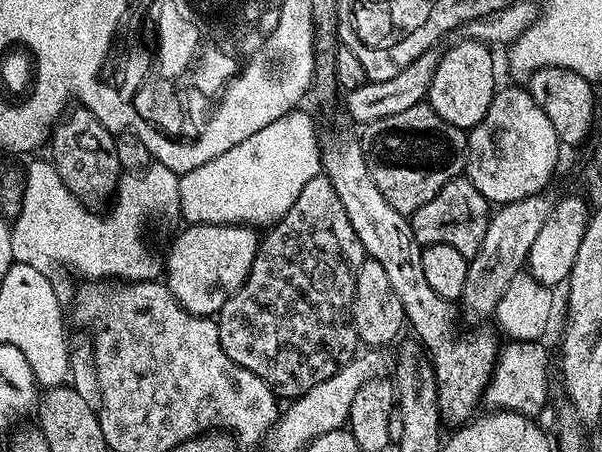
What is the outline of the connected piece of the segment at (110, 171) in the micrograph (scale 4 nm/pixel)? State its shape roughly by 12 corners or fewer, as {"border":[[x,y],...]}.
{"border":[[86,107],[53,128],[52,165],[86,205],[117,190],[114,132]]}

